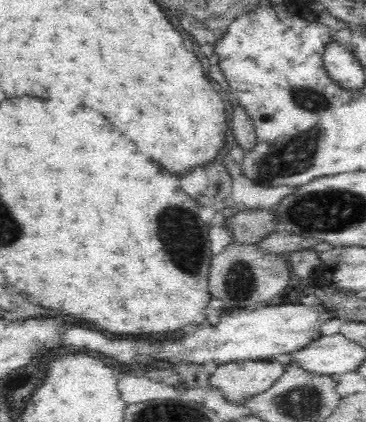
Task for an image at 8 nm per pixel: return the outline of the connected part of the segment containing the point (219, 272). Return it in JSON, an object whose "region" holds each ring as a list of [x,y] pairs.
{"region":[[[233,242],[228,244],[221,254],[216,254],[210,264],[208,284],[211,288],[212,296],[224,302],[224,307],[238,310],[255,310],[264,305],[265,302],[279,297],[279,295],[289,286],[291,280],[291,269],[289,252],[265,252],[258,247],[258,242]]]}

